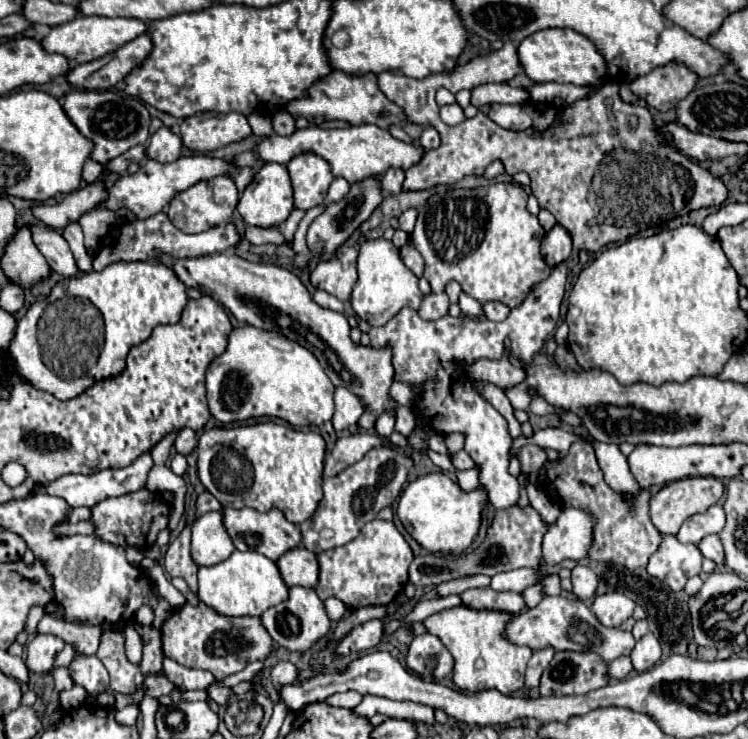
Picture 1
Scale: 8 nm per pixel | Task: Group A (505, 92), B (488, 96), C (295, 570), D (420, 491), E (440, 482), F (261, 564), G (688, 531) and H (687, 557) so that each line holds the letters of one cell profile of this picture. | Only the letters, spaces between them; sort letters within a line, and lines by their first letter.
A B
C
D E
F
G
H

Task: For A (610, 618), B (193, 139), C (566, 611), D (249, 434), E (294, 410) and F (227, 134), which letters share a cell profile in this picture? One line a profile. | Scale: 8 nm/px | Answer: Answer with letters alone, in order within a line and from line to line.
A
B F
C
D
E

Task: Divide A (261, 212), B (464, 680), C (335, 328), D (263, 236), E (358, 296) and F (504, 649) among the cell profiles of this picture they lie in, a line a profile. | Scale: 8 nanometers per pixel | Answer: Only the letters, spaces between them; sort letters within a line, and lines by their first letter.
A
B F
C
D
E

